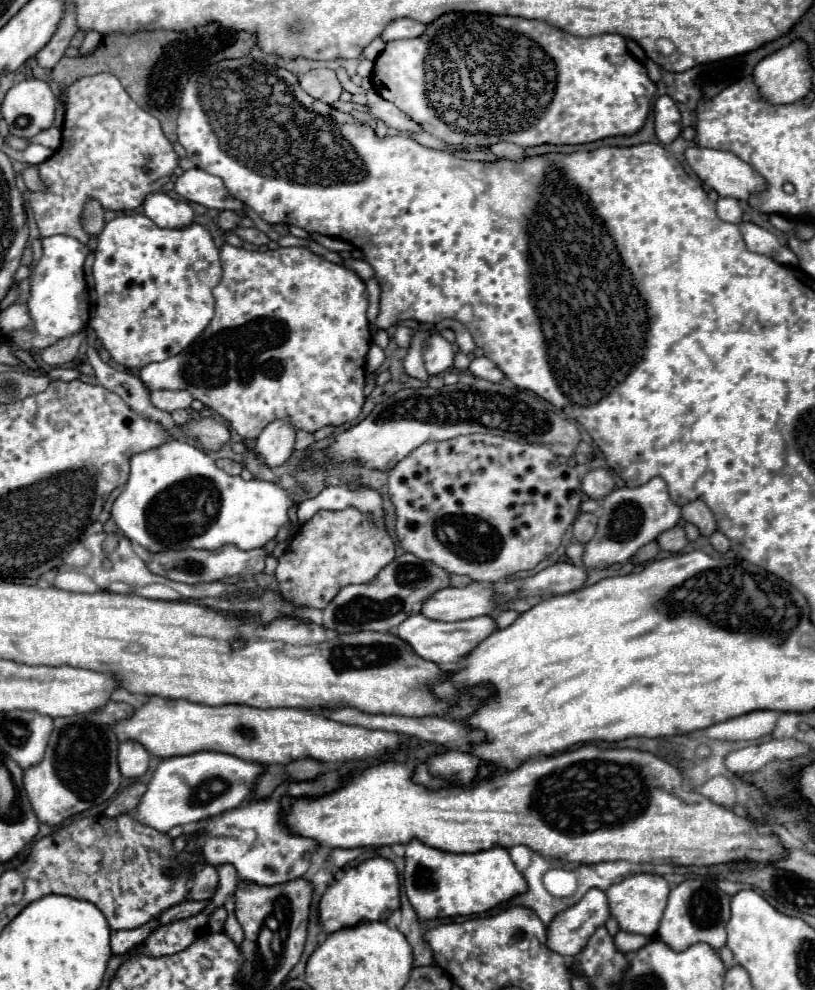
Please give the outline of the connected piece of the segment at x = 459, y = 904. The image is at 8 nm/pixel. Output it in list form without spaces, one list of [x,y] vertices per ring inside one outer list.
[[[418,839],[406,843],[404,887],[422,921],[484,913],[528,889],[526,879],[514,867],[504,847],[496,845],[478,853],[448,853],[428,847]]]

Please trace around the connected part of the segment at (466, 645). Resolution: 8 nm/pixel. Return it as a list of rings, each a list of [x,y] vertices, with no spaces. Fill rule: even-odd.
[[[422,613],[410,615],[410,619],[406,619],[406,623],[400,623],[400,627],[394,629],[394,633],[400,635],[400,639],[408,641],[422,659],[434,661],[438,665],[460,663],[466,655],[470,655],[470,651],[474,651],[474,647],[480,641],[484,641],[494,631],[496,631],[496,621],[490,615],[474,617],[468,621],[456,621],[456,623],[438,623],[434,619],[426,619],[426,615],[422,615]]]

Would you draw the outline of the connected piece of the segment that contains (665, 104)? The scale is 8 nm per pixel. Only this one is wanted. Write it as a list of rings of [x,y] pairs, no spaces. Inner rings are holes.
[[[662,95],[656,99],[656,105],[654,105],[654,119],[656,119],[656,137],[668,145],[672,143],[682,127],[680,127],[680,111],[676,107],[676,101],[668,95]]]

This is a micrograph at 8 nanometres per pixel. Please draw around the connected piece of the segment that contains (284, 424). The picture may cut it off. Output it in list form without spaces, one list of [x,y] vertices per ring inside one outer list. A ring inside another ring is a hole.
[[[276,419],[258,435],[254,453],[262,457],[268,467],[276,467],[290,457],[294,441],[296,429],[292,427],[292,423],[288,419]]]

